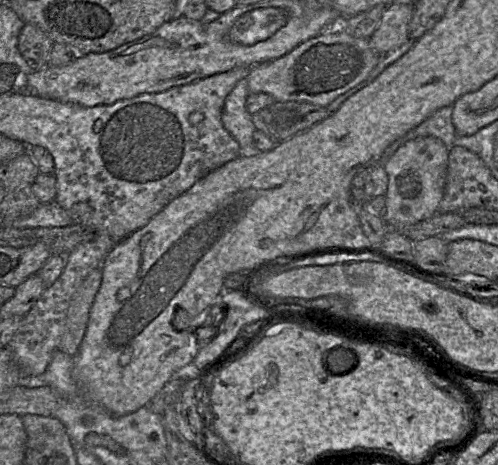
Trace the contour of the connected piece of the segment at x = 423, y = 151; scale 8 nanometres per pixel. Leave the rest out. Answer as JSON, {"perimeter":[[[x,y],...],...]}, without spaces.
{"perimeter":[[[433,136],[418,137],[402,144],[383,164],[388,175],[382,219],[390,227],[418,223],[433,216],[443,198],[449,148]]]}

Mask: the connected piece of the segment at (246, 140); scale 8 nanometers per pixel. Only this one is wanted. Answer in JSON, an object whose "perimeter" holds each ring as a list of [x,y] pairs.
{"perimeter":[[[247,79],[239,80],[227,95],[221,115],[225,129],[240,145],[240,156],[253,156],[263,152],[256,149],[253,144],[253,133],[256,128],[252,114],[246,109],[249,94]]]}

